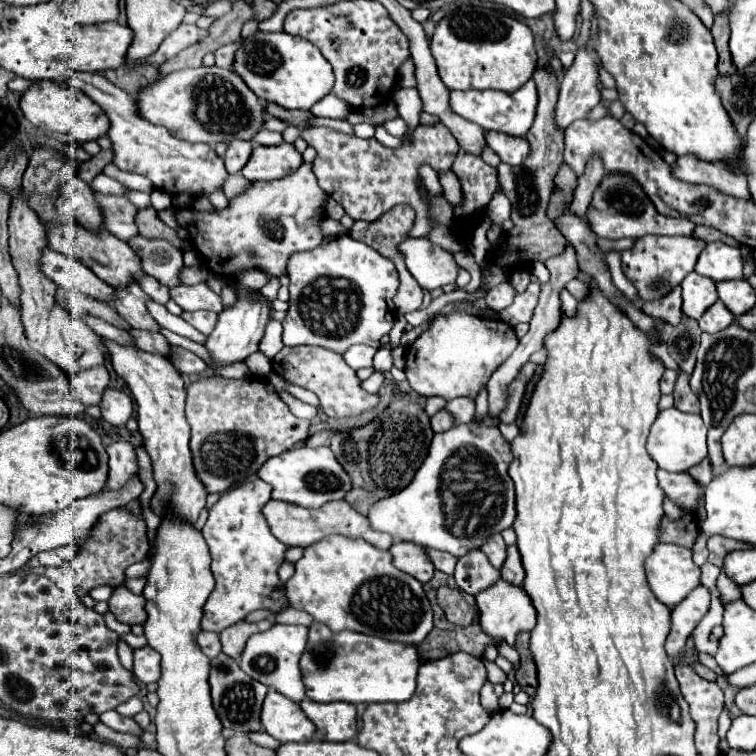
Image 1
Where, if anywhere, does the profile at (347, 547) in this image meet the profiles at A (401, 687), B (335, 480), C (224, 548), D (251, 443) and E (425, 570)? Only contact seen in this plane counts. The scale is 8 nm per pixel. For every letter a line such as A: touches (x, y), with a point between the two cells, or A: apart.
A: touches (364, 633)
B: apart
C: touches (286, 595)
D: apart
E: touches (403, 570)

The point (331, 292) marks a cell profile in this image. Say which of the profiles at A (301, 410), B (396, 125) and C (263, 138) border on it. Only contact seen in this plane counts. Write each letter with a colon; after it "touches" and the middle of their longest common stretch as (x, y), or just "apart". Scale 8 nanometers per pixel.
A: apart
B: apart
C: apart

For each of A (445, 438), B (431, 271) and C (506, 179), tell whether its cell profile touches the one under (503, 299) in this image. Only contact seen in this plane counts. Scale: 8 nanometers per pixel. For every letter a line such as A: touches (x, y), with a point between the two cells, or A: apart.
A: apart
B: apart
C: touches (498, 283)

